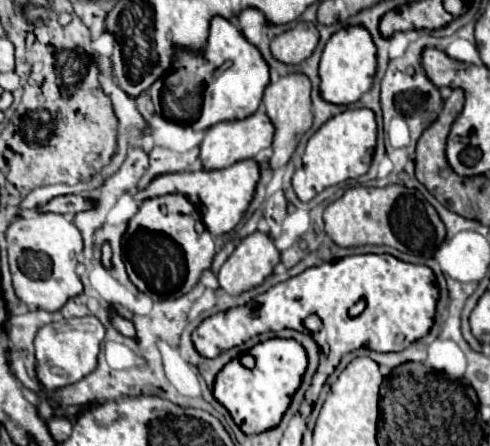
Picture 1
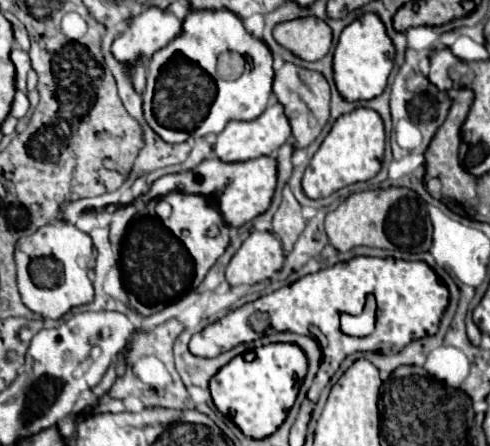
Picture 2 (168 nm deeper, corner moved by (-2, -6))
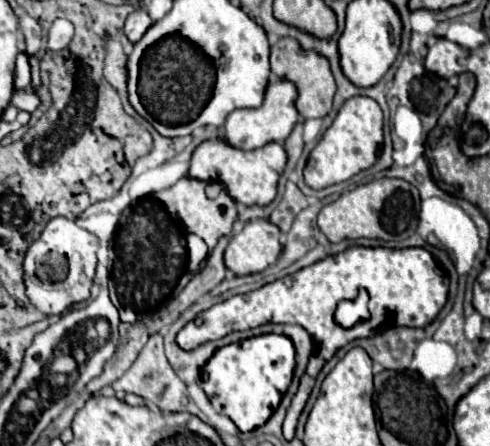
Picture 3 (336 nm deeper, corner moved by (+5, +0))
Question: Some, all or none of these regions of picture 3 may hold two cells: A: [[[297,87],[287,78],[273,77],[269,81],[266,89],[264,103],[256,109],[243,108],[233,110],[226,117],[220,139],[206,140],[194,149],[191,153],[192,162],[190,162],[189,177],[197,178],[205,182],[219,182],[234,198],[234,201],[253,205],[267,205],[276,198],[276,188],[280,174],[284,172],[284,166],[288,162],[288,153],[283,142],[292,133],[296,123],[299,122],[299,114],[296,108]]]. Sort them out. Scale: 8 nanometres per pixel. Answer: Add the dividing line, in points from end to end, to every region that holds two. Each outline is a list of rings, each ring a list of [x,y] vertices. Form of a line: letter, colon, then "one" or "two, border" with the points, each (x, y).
A: two, border (221, 136), (235, 147), (246, 150), (259, 147), (269, 141), (282, 143)

